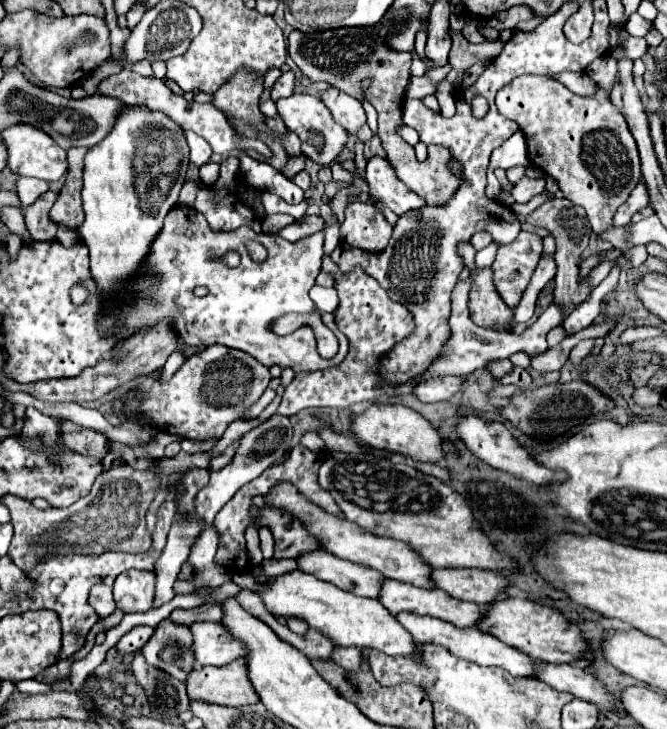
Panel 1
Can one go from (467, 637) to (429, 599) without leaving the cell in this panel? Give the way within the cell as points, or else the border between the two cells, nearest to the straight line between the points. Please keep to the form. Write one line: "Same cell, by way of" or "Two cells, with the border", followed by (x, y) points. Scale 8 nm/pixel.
Two cells, with the border (396, 616), (401, 613), (412, 613), (419, 614), (420, 616), (426, 615), (440, 618), (440, 620), (450, 622), (450, 624), (458, 628), (477, 627)

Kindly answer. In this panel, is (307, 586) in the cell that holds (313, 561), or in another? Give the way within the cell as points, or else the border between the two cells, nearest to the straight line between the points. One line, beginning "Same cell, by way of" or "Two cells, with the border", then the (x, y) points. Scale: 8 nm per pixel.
Two cells, with the border (299, 569), (302, 572), (313, 574), (313, 577), (328, 582), (329, 585), (337, 586), (340, 590), (347, 590), (349, 593), (361, 596)

